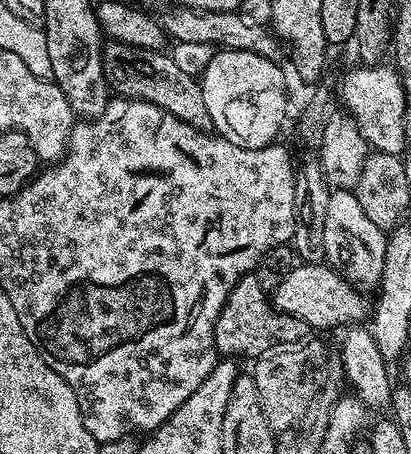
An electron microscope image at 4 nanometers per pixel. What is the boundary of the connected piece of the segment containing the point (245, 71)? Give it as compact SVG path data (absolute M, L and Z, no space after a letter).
M218 49L217 54L199 74L203 104L209 113L212 129L231 144L243 148L263 148L274 145L278 141L277 133L285 122L285 109L289 106L289 98L285 95L285 74L276 65L274 59L265 58L250 50Z

